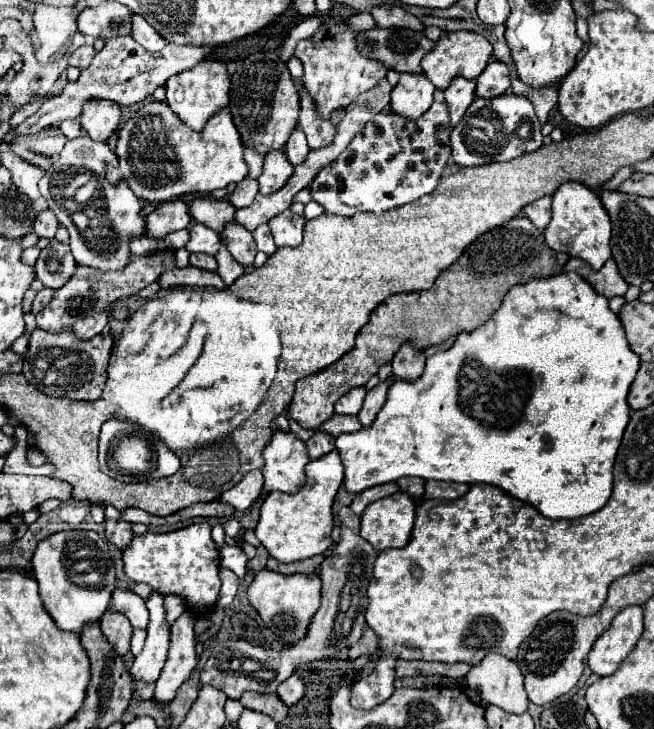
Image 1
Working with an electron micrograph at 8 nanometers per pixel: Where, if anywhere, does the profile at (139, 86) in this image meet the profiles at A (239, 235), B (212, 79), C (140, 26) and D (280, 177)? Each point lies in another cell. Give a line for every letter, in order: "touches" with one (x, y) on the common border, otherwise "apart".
A: apart
B: touches (183, 70)
C: touches (146, 48)
D: apart

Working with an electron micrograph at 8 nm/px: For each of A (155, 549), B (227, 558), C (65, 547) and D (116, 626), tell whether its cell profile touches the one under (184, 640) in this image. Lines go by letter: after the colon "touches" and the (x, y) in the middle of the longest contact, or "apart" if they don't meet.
A: touches (192, 611)
B: apart
C: apart
D: apart

